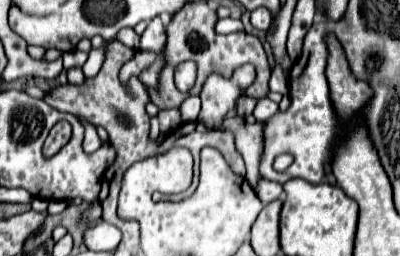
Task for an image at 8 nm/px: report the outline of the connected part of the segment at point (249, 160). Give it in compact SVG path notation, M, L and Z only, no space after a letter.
M227 118L223 122L223 130L233 132L235 136L235 146L241 152L245 166L247 166L247 174L245 178L249 180L249 184L255 188L257 182L261 180L259 172L257 172L257 160L261 158L261 124L247 124L243 118Z

